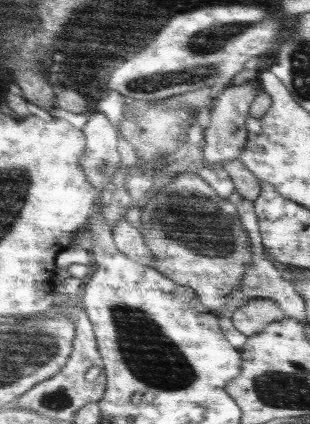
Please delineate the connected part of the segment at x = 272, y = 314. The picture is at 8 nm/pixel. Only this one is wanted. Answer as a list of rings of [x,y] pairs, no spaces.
[[[254,299],[239,307],[232,316],[232,323],[245,335],[262,332],[268,324],[285,319],[284,311],[270,299]]]

